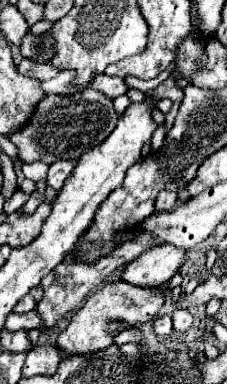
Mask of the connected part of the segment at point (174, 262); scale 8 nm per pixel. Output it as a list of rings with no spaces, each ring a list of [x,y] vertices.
[[[168,245],[152,247],[144,255],[140,255],[140,259],[134,259],[130,265],[126,265],[122,279],[140,287],[156,287],[178,273],[184,263],[186,251]]]

